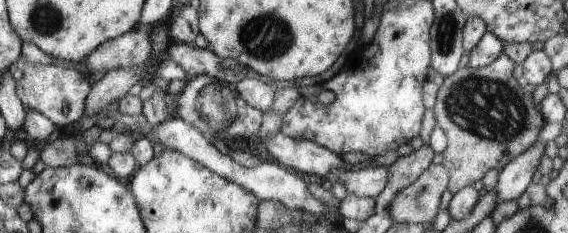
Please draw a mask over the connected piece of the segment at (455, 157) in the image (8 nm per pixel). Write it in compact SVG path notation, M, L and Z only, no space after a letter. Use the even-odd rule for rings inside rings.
M503 53L490 65L478 69L461 65L452 75L444 78L439 88L434 116L436 126L440 126L447 137L447 147L441 154L444 157L442 164L450 173L447 189L452 193L474 186L476 181L482 179L491 170L502 171L538 139L544 119L540 109L534 105L532 95L520 91L520 83L514 77L514 67L516 65L513 58L508 59L508 56Z

